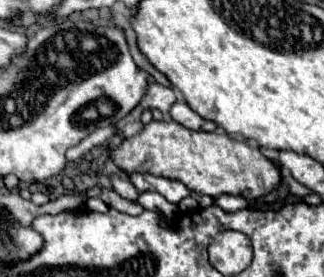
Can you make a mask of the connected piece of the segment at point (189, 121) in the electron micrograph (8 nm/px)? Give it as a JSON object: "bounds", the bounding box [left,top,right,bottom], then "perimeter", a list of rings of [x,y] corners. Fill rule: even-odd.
{"bounds":[170,103,218,131],"perimeter":[[[176,103],[172,109],[170,109],[170,117],[174,121],[178,121],[180,125],[192,129],[192,131],[216,131],[218,125],[208,121],[208,119],[202,119],[198,113],[194,113],[186,103]]]}

